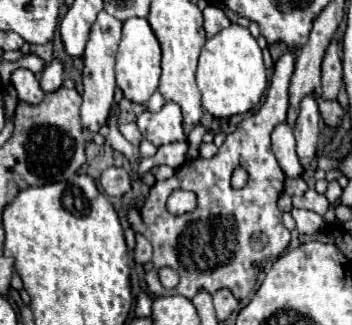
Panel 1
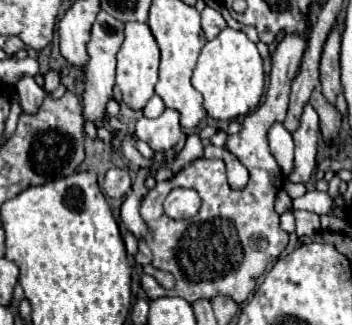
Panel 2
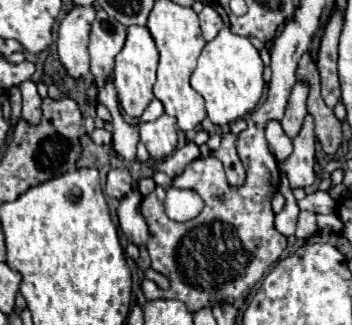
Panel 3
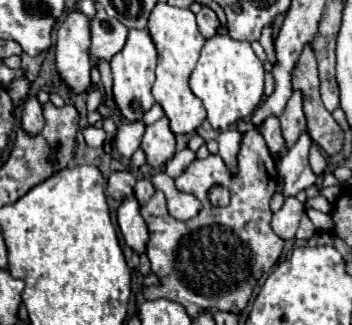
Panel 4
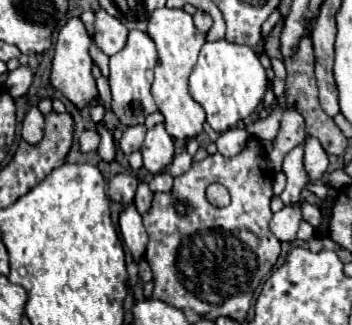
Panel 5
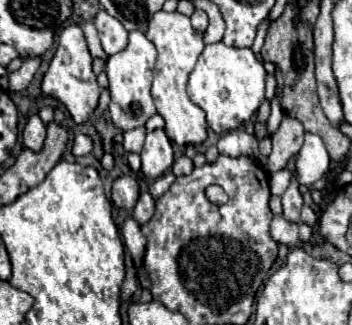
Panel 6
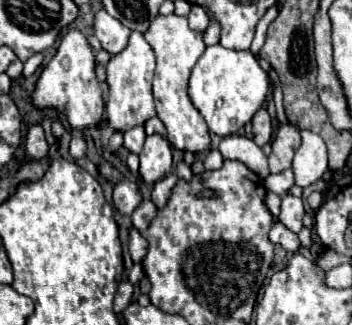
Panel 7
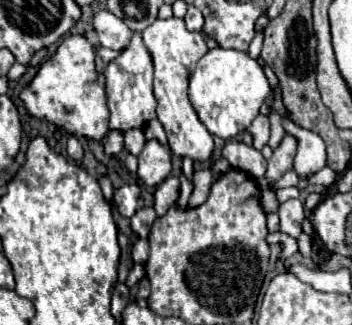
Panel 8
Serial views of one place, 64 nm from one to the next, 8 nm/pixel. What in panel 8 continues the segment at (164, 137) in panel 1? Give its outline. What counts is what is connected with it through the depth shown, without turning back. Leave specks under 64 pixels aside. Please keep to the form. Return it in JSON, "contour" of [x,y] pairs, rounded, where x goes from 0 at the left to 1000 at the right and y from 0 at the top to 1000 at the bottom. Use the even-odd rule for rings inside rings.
{"contour":[[[420,431],[392,480],[392,548],[415,572],[449,572],[489,523],[483,462],[449,431]]]}

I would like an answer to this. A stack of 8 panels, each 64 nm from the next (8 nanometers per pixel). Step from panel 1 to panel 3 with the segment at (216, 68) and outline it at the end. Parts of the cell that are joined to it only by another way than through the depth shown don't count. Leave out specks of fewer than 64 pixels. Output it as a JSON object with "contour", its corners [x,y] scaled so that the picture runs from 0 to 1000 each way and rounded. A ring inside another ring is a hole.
{"contour":[[[639,77],[608,123],[585,129],[563,178],[563,203],[545,222],[540,265],[580,302],[585,345],[602,382],[648,388],[665,369],[705,357],[727,332],[750,283],[744,222],[750,197],[733,154],[710,135],[705,117],[659,105],[653,86]]]}

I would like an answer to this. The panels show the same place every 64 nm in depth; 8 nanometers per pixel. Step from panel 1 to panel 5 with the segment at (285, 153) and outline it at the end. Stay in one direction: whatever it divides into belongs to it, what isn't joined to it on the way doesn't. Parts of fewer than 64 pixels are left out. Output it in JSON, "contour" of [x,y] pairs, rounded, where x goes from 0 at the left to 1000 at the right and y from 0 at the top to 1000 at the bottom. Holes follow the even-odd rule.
{"contour":[[[784,326],[767,357],[739,363],[719,382],[699,391],[699,400],[722,418],[722,425],[744,425],[744,431],[778,431],[790,388],[795,388],[795,357],[801,357],[801,332]]]}

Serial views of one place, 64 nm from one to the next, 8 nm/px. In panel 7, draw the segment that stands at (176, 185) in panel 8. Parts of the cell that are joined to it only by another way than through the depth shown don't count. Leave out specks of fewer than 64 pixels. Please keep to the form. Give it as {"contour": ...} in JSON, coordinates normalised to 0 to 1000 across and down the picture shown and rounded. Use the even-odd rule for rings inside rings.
{"contour":[[[477,535],[477,542],[466,542],[466,554],[449,554],[438,566],[438,578],[432,578],[432,622],[443,628],[449,646],[460,646],[466,628],[477,622],[483,591],[500,572],[500,560],[506,560],[506,542],[500,535]]]}

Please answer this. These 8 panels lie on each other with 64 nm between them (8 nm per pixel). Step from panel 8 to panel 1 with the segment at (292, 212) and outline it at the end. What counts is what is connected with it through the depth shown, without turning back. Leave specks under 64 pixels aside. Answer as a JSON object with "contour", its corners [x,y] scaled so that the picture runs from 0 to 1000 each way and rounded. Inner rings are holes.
{"contour":[[[869,295],[852,320],[852,351],[847,351],[847,375],[835,394],[835,418],[841,418],[841,474],[847,492],[864,517],[864,529],[881,517],[881,498],[898,474],[898,449],[903,449],[903,412],[909,412],[909,345],[903,345],[903,320],[886,295]]]}

